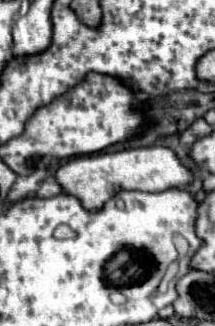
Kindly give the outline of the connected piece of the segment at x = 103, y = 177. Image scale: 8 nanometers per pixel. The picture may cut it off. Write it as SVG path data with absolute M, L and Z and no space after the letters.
M163 146L147 148L127 148L117 152L97 152L87 156L77 156L67 160L55 172L55 180L65 194L79 198L85 210L101 210L107 198L119 194L119 190L145 190L163 192L169 188L185 186L193 180L193 174L177 160L175 152Z

